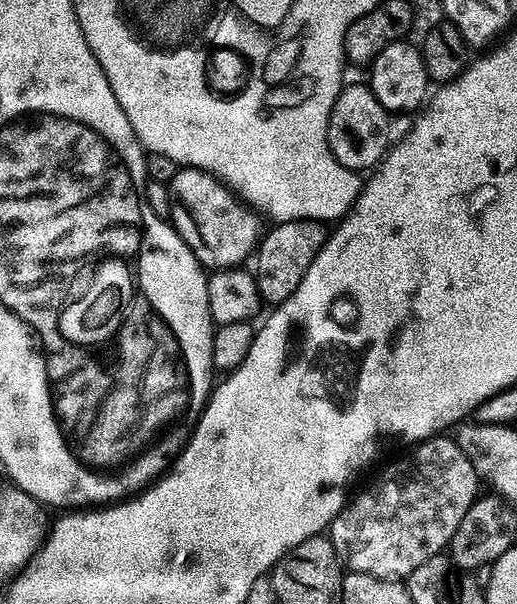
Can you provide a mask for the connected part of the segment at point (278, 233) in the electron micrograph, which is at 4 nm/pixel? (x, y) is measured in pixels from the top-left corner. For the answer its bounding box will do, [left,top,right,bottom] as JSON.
[255,221,327,307]

